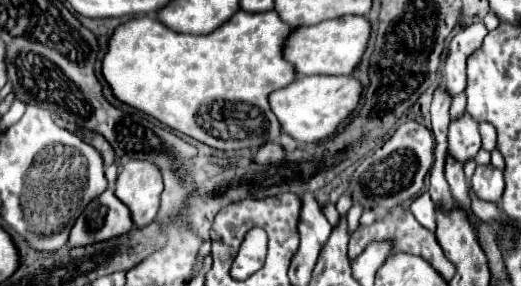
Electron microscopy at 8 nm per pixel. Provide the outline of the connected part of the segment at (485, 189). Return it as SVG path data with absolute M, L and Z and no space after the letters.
M492 163L488 165L478 165L472 179L472 189L476 191L476 195L480 199L486 199L486 201L498 201L504 193L504 179L502 179L502 171L492 167Z

